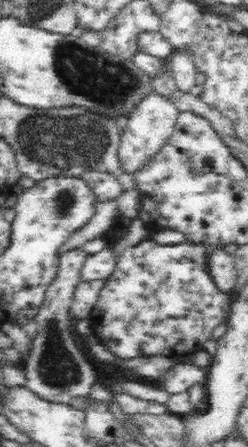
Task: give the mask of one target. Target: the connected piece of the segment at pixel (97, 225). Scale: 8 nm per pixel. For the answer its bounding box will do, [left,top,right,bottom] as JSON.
[55,198,121,257]

